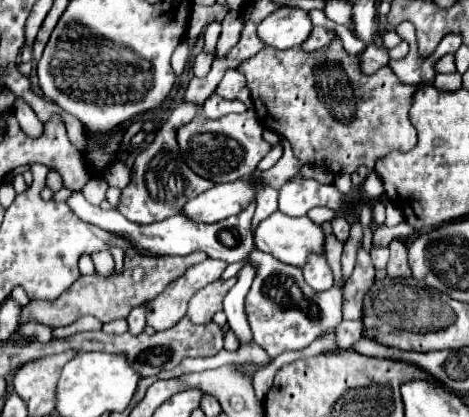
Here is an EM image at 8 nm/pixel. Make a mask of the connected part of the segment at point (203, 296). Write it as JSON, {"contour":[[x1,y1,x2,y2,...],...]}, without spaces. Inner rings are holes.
{"contour":[[227,279,227,281,209,283,201,291,197,291,191,297,191,303,187,309,187,317,191,319,191,323,195,323,195,325,209,323,213,319,213,315,219,309,223,309,223,299,233,285,235,285,235,279]]}

